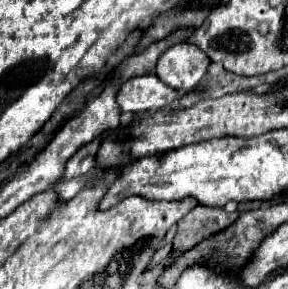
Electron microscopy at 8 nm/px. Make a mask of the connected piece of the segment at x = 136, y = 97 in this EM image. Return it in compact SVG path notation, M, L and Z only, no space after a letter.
M145 73L141 77L131 77L125 81L117 93L117 105L121 111L143 113L149 109L173 107L181 99L181 93L169 89L155 73Z

